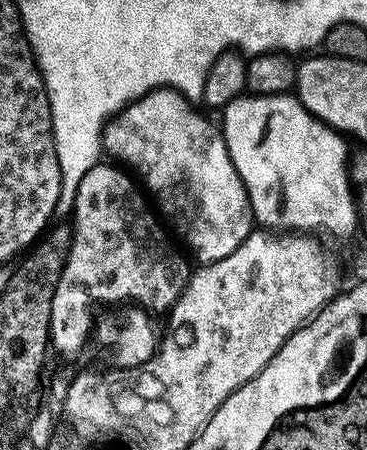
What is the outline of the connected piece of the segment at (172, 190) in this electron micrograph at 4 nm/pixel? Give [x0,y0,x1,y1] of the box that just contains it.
[101,90,255,264]

